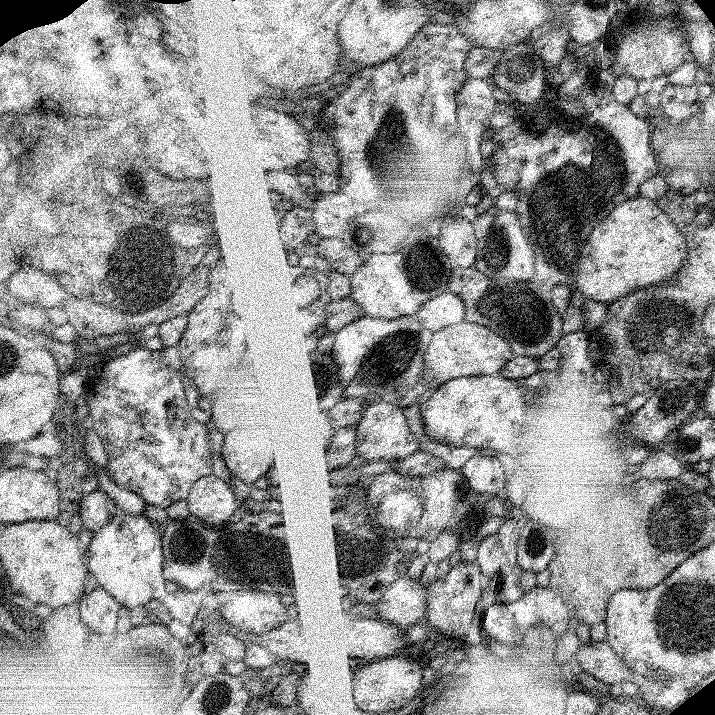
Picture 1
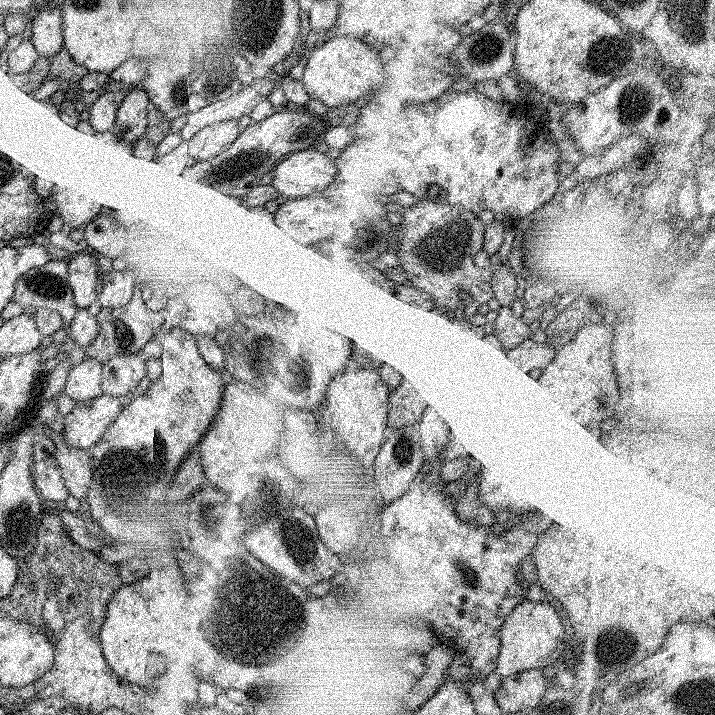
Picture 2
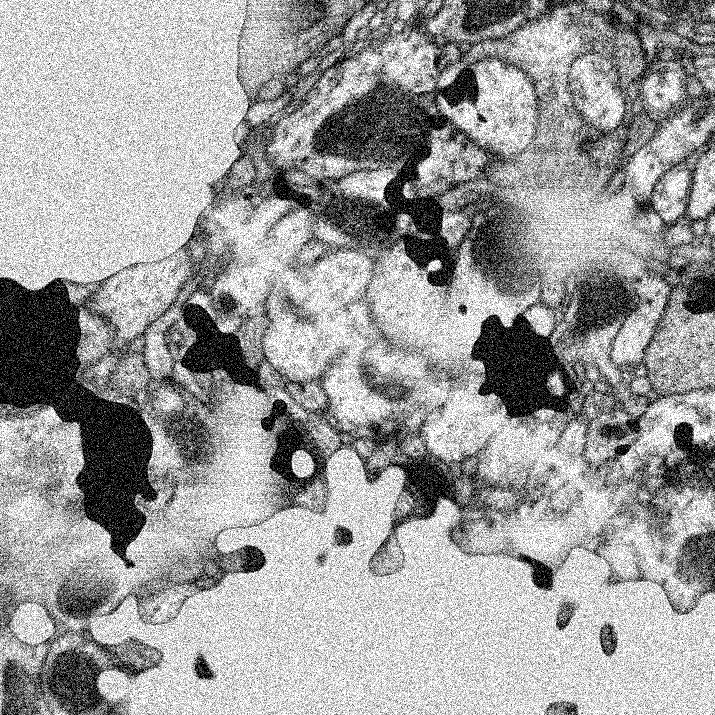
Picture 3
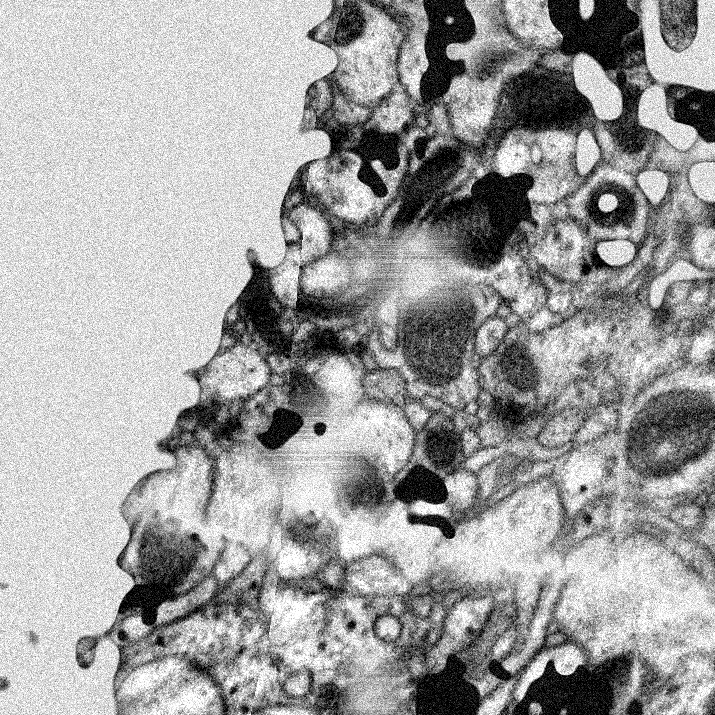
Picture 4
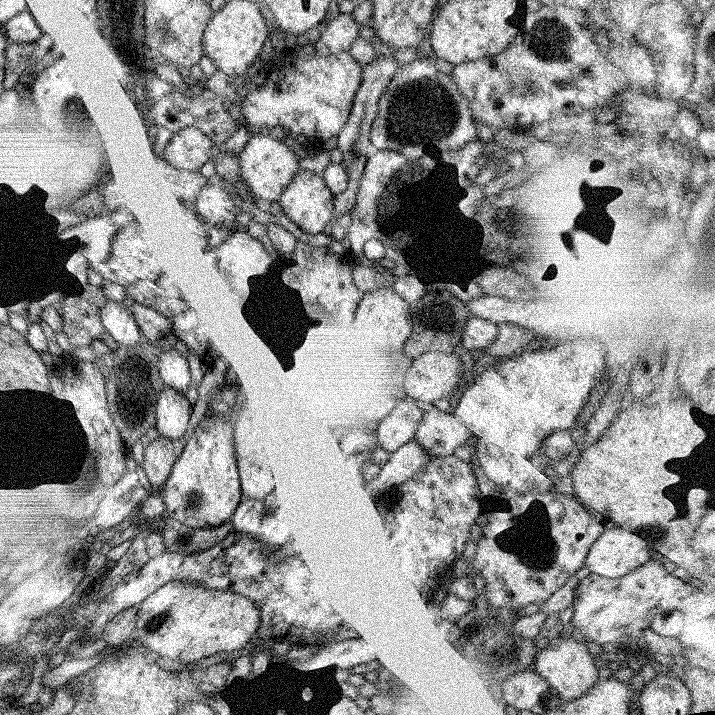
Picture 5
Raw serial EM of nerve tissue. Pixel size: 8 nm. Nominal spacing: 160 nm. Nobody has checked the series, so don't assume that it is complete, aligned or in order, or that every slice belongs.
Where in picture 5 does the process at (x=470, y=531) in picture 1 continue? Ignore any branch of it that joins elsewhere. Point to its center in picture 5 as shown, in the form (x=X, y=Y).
(x=141, y=252)

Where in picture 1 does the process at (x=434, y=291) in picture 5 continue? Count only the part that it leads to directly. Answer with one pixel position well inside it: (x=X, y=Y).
(x=342, y=259)

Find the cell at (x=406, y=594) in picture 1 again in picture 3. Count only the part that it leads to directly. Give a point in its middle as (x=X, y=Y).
(x=583, y=516)

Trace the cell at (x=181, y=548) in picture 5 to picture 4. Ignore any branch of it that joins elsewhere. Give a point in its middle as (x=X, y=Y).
(x=169, y=611)

